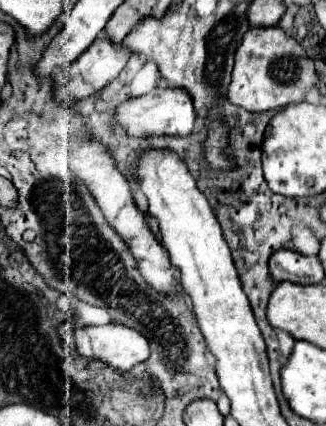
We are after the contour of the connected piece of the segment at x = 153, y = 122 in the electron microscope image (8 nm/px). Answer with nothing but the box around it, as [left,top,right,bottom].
[115,88,197,136]

